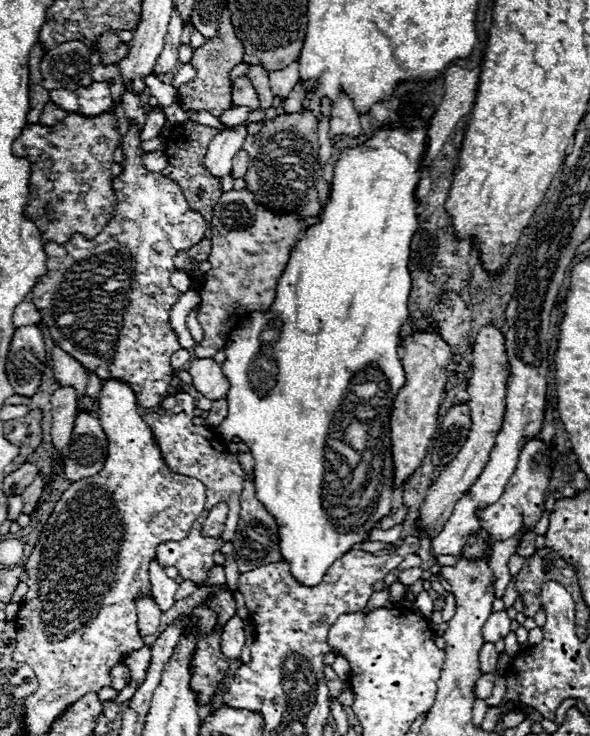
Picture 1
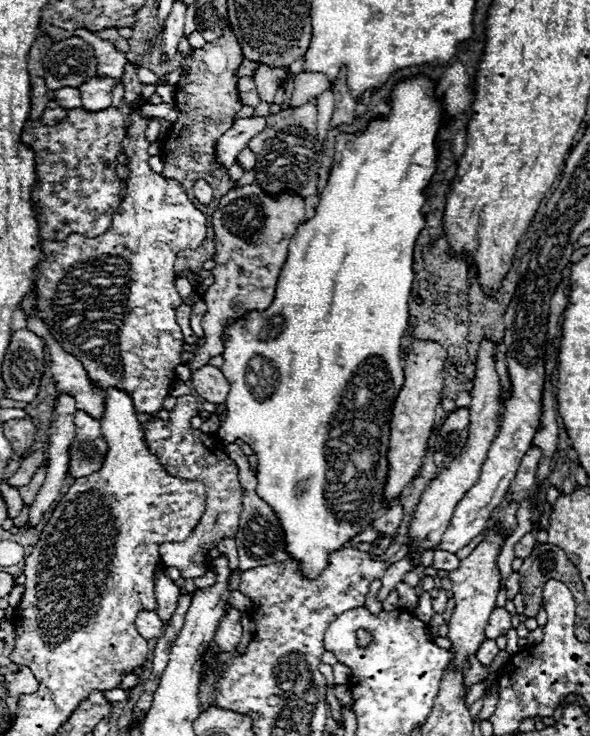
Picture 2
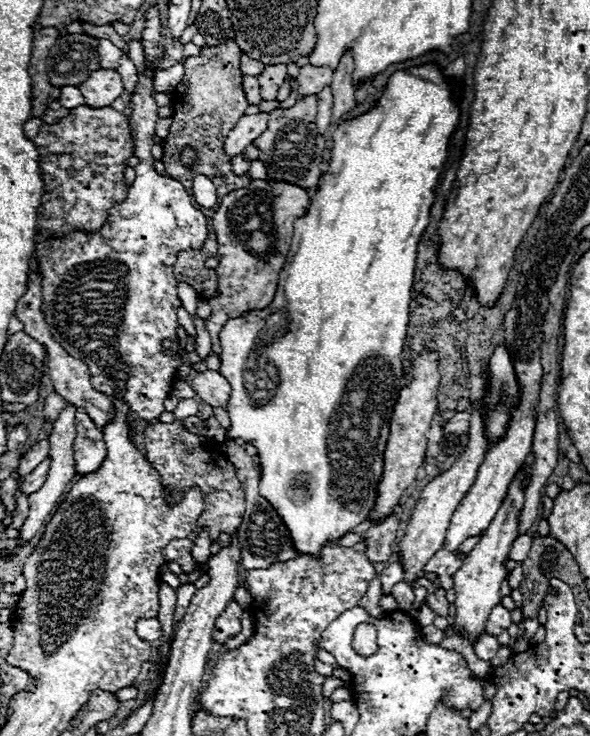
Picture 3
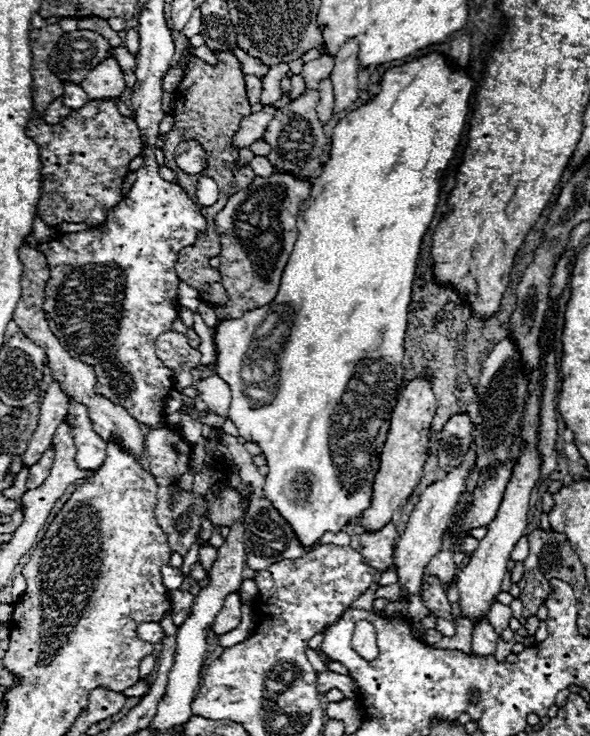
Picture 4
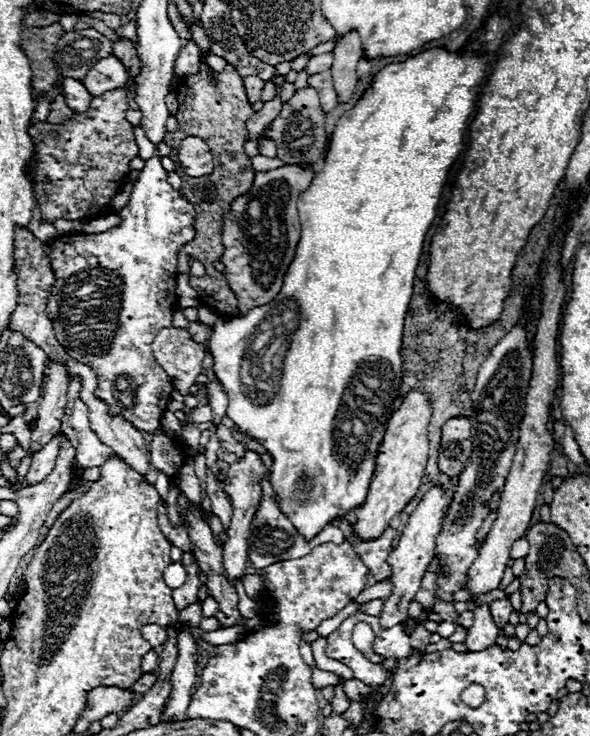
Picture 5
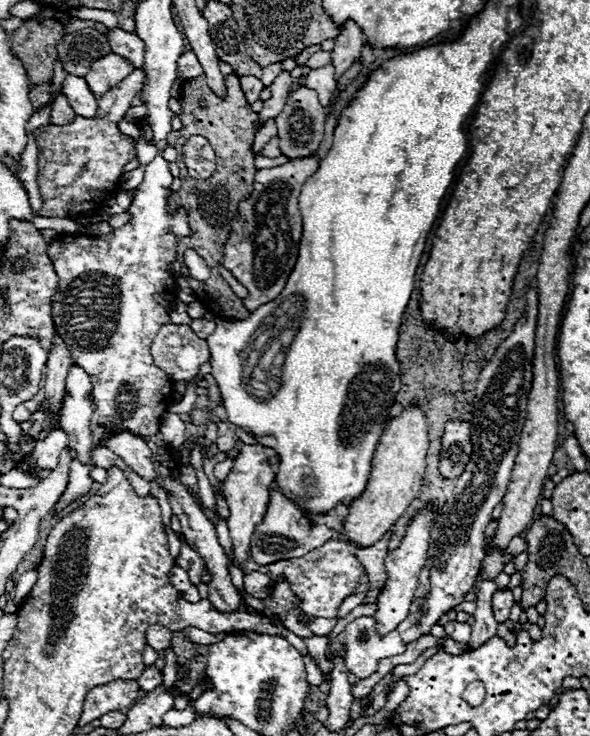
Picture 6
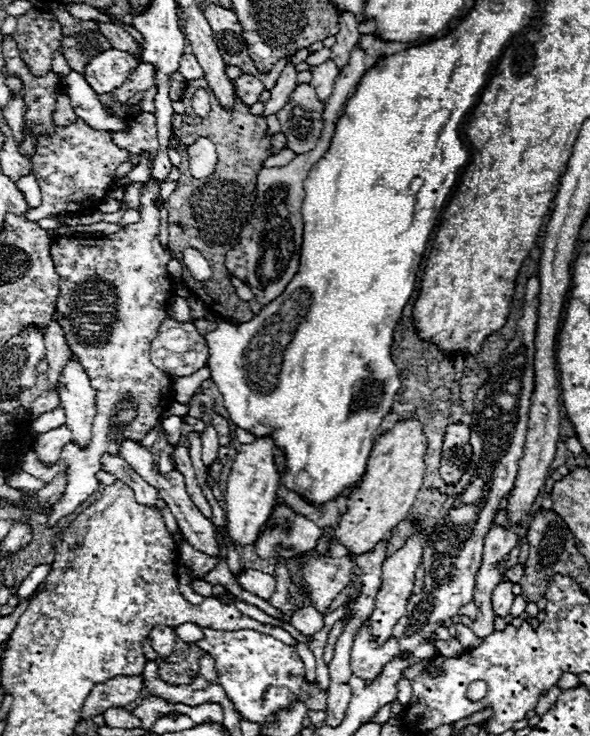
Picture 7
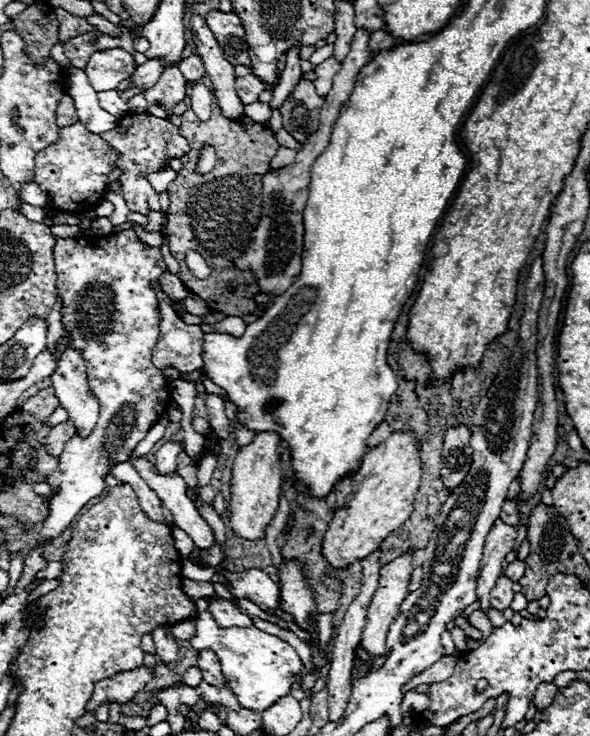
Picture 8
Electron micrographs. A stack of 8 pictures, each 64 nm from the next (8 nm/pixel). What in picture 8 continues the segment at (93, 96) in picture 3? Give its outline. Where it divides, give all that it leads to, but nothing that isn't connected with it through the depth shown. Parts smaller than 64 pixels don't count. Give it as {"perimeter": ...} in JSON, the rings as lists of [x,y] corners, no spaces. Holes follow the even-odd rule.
{"perimeter":[[[120,48],[100,50],[90,56],[86,64],[86,74],[96,92],[116,90],[118,84],[134,72],[134,58],[130,52]]]}

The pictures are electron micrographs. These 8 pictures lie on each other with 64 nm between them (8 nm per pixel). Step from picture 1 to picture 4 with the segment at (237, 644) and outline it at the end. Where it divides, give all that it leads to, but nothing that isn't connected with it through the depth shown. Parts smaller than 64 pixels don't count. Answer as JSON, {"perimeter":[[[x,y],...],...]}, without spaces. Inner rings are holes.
{"perimeter":[[[238,592],[234,594],[228,594],[226,596],[226,602],[222,606],[222,610],[218,612],[218,618],[214,620],[214,634],[224,634],[224,632],[230,632],[232,628],[236,628],[240,624],[240,596]]]}

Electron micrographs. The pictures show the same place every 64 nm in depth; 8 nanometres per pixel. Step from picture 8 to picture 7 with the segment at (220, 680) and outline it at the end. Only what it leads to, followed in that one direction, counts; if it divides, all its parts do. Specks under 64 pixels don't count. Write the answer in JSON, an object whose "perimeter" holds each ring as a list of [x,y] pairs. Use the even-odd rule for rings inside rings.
{"perimeter":[[[206,652],[204,656],[200,656],[200,662],[198,662],[198,664],[200,664],[198,674],[204,676],[208,682],[214,682],[214,684],[216,684],[216,682],[218,682],[218,678],[216,678],[218,672],[216,672],[216,668],[214,668],[214,660],[212,660],[212,656]]]}

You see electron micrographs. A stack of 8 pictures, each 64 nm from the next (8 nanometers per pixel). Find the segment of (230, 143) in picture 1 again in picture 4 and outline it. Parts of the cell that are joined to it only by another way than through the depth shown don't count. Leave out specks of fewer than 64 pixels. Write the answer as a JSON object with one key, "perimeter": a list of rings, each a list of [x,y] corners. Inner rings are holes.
{"perimeter":[[[264,106],[260,112],[254,112],[250,116],[246,116],[242,122],[240,122],[240,130],[238,134],[234,136],[234,144],[238,148],[244,148],[244,146],[250,146],[252,142],[260,140],[262,134],[266,132],[270,120],[276,116],[276,108],[274,106]]]}

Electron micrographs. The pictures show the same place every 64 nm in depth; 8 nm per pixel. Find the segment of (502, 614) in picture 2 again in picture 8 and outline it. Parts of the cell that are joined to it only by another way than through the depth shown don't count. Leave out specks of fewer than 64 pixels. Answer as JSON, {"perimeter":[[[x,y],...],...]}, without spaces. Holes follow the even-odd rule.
{"perimeter":[[[502,576],[494,584],[494,590],[490,590],[490,606],[496,610],[504,610],[512,604],[512,596],[512,580],[508,576]]]}

